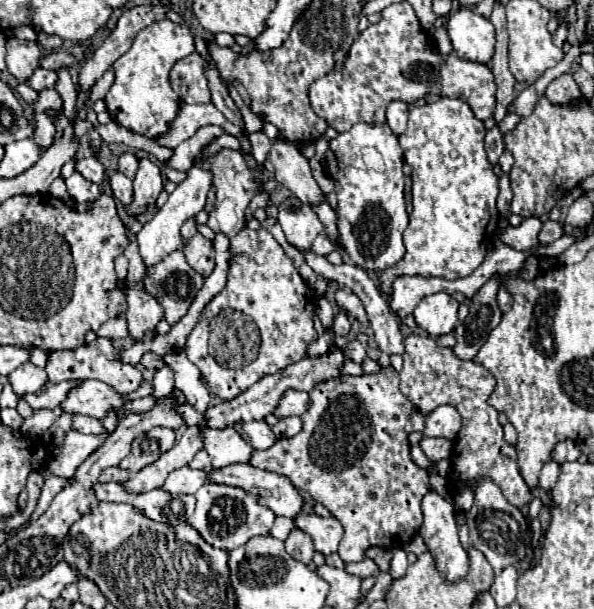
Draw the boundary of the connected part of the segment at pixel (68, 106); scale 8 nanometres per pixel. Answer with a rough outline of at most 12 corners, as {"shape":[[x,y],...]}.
{"shape":[[60,69],[56,89],[62,111],[72,123],[76,117],[76,89],[68,69]]}

